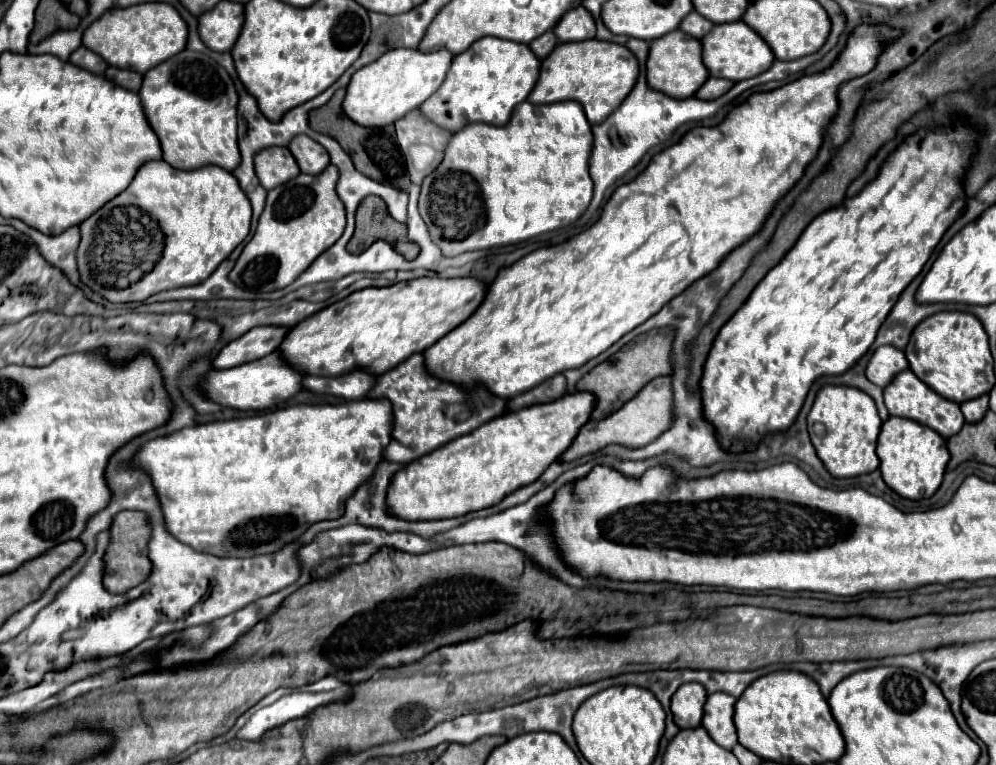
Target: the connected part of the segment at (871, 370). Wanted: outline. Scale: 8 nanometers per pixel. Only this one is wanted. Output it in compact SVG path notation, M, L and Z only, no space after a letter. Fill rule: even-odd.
M879 346L869 364L867 364L867 378L877 386L887 386L901 370L907 370L907 358L899 348L893 346Z

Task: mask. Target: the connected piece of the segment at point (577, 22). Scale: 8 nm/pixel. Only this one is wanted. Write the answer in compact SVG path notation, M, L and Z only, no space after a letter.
M577 6L563 14L561 22L557 22L553 32L557 34L559 42L589 40L589 38L595 38L595 22L583 6Z

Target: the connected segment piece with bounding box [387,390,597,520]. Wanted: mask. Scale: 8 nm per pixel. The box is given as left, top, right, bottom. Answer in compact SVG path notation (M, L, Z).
M577 390L541 406L529 406L517 412L507 412L499 418L481 424L477 430L473 430L473 434L465 434L465 438L457 438L457 442L441 446L441 450L435 450L433 454L425 454L425 458L407 464L393 476L391 486L387 490L389 514L405 520L441 520L495 506L513 490L535 482L547 470L547 466L553 464L567 450L579 428L589 420L595 402L597 398L593 392Z

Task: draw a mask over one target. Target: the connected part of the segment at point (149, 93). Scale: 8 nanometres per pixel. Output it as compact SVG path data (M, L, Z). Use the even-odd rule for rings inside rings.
M183 50L143 74L139 98L149 126L157 134L163 160L177 170L215 164L225 170L241 162L237 150L237 92L229 74L207 54Z

